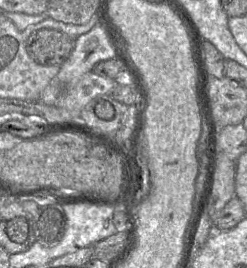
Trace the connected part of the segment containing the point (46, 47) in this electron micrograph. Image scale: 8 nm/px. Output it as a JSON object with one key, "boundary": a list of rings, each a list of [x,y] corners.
{"boundary":[[[41,29],[26,40],[28,55],[41,65],[62,65],[70,56],[75,39],[55,29]]]}

